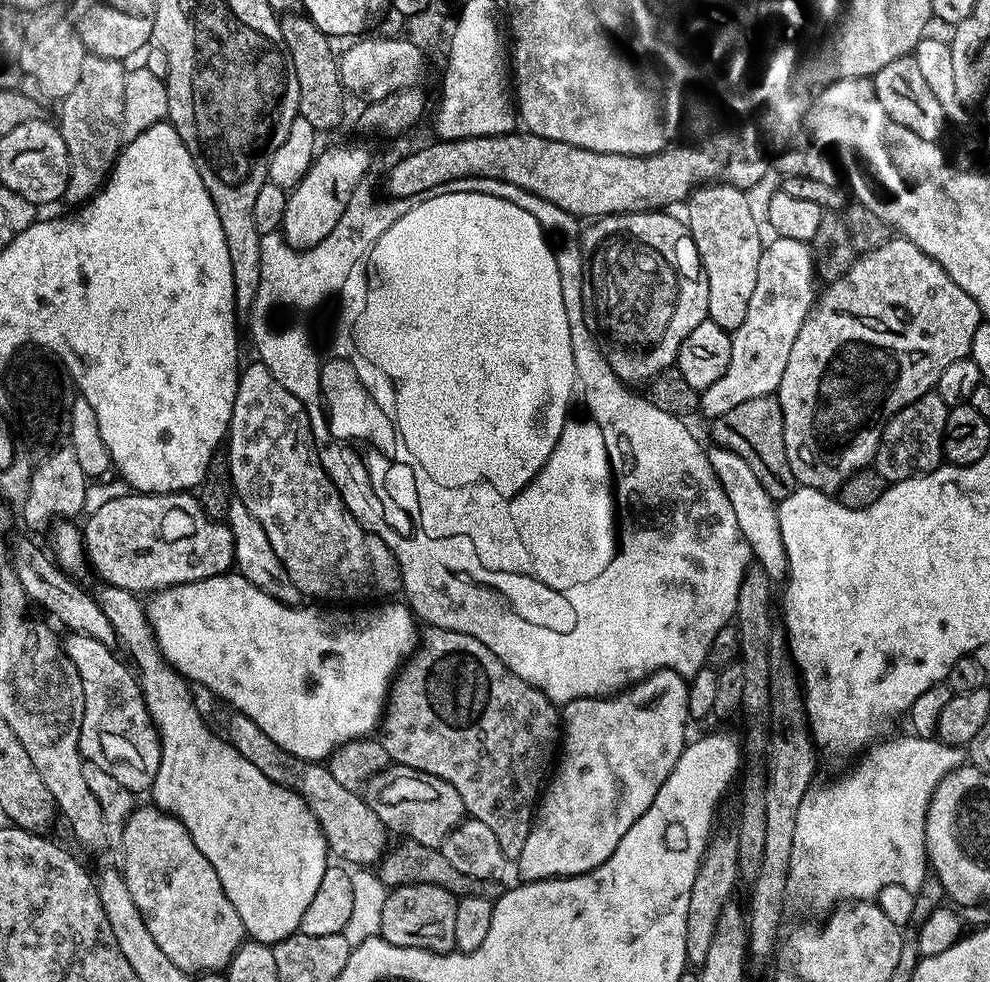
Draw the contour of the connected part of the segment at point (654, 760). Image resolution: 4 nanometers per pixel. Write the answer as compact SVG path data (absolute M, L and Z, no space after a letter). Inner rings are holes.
M669 668L652 673L651 676L646 677L644 680L639 680L631 688L625 688L619 694L587 696L586 698L571 700L568 704L563 705L562 751L558 756L558 767L555 769L555 772L557 771L556 777L554 777L554 772L551 779L547 781L546 787L542 792L542 799L538 804L538 811L535 813L532 822L532 829L526 838L526 846L522 846L522 854L518 854L518 858L514 861L514 868L520 871L519 879L524 882L531 882L534 880L550 880L561 876L581 876L584 872L592 872L598 866L602 866L602 862L606 862L610 858L610 854L614 854L618 842L622 842L622 838L626 838L626 830L630 830L630 826L634 826L634 822L638 822L640 814L645 812L650 802L654 802L658 790L662 790L662 782L666 782L670 770L674 770L678 758L686 747L684 735L688 732L688 724L690 725L690 717L688 715L688 680L685 677L679 676L677 672L672 672Z

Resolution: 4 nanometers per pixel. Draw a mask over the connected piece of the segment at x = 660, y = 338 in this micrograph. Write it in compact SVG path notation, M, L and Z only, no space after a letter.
M645 210L642 212L619 212L617 216L601 216L593 219L588 229L583 229L579 237L581 256L584 259L584 271L586 278L582 282L582 298L584 299L584 312L586 326L590 328L590 334L594 336L594 342L598 350L602 352L606 362L610 364L610 370L624 383L625 386L634 384L647 385L655 380L660 372L669 371L676 363L676 355L686 342L690 330L698 326L698 322L708 319L708 287L704 277L704 269L700 267L698 250L694 246L694 238L688 232L687 223L676 216L671 216L668 210Z

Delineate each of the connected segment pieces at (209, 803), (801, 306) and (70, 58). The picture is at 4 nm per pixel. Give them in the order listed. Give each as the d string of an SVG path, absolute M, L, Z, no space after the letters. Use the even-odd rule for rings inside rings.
M104 586L101 589L100 606L106 618L110 618L117 641L124 643L128 651L127 659L134 665L148 713L160 736L160 765L150 789L151 803L186 826L190 838L194 838L194 846L198 846L198 850L206 854L206 862L214 866L214 874L218 874L218 882L222 882L222 890L226 890L226 898L230 898L234 910L238 910L238 918L242 918L245 933L259 944L271 946L282 942L298 931L302 914L306 914L318 890L318 882L322 882L322 874L326 874L330 866L328 843L314 814L300 795L282 784L273 785L250 758L242 758L219 731L212 732L211 726L200 717L188 693L189 681L160 652L141 597L121 588Z
M794 239L773 241L765 247L762 258L758 258L758 278L754 282L754 294L750 294L746 319L731 333L730 366L726 366L726 374L714 386L700 393L699 411L705 412L708 418L726 414L726 410L734 410L734 406L750 398L775 393L782 382L782 370L786 370L794 338L798 338L798 330L802 330L802 322L812 310L818 279L813 272L809 245Z
M60 10L33 12L27 17L24 26L22 70L25 76L34 78L42 85L42 90L46 90L52 102L63 101L70 90L78 86L78 77L82 74L82 62L86 55L84 44L76 33L75 23L65 13L64 16Z

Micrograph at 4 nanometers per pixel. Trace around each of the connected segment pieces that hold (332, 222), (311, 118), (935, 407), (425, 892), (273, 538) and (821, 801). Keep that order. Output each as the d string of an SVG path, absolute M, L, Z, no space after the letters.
M336 144L317 155L302 182L288 192L282 235L290 247L313 248L332 233L350 202L350 194L367 177L364 175L371 164L371 154L360 144Z
M284 14L279 17L282 38L288 47L290 58L294 62L294 74L298 78L299 116L306 118L317 133L324 134L336 128L344 120L344 96L346 89L340 83L338 56L332 53L333 41L310 19L303 15Z
M933 390L895 412L882 430L874 461L875 472L888 484L897 484L899 480L939 468L944 460L944 431L949 407Z
M411 884L389 891L382 906L379 937L394 946L431 952L451 952L456 948L454 922L458 918L458 897L442 886Z
M253 362L253 364L245 363L243 365L240 381L238 382L238 394L234 398L234 410L228 423L226 453L235 499L244 503L246 510L250 510L250 514L254 514L254 518L258 518L262 530L266 530L266 538L270 538L270 546L274 546L274 554L278 554L286 574L290 574L290 582L294 582L294 586L298 586L301 594L305 597L313 596L316 599L313 601L316 602L376 602L379 596L392 598L395 597L392 596L395 592L399 593L401 591L400 567L398 566L398 558L394 558L393 545L387 536L379 536L360 526L354 518L354 514L350 514L346 502L340 497L340 491L336 489L334 482L328 477L322 462L318 458L316 442L312 437L310 418L306 414L302 402L298 402L298 398L294 398L294 394L288 392L287 384L278 382L278 378L274 378L274 374L270 374L270 370L265 364Z
M915 734L907 735L908 736L900 736L897 740L888 738L883 742L874 744L855 761L857 764L853 766L852 772L846 773L841 780L836 780L833 784L826 785L825 788L819 788L819 786L813 787L802 798L802 802L798 806L796 821L794 822L794 842L790 850L788 882L791 891L796 891L810 907L828 910L841 902L868 902L880 893L882 886L890 886L891 884L917 886L916 884L923 882L924 875L926 877L929 875L930 865L928 863L928 854L924 851L924 818L928 813L928 802L938 782L942 780L947 772L952 772L956 768L965 767L966 752L963 747L954 744L943 744L942 741L935 738Z

